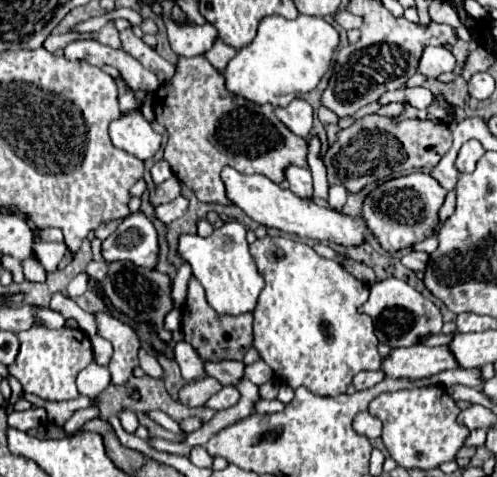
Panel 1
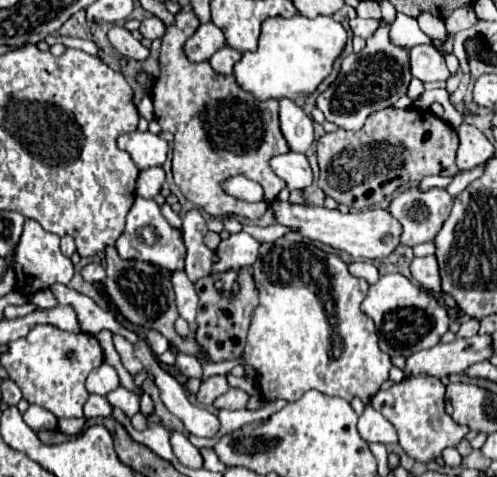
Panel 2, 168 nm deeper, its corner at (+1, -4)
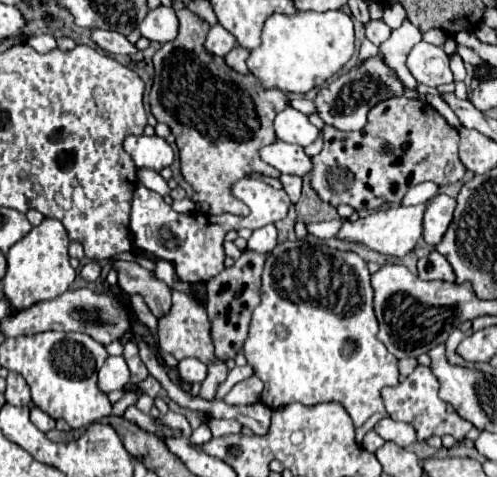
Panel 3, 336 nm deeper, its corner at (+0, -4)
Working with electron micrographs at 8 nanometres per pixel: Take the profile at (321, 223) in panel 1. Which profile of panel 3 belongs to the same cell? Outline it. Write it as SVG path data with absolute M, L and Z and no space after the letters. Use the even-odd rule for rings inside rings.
M419 204L419 206L397 206L397 208L385 208L379 210L367 218L359 218L357 222L343 222L343 228L339 230L337 238L341 240L353 240L353 242L361 242L365 246L369 246L371 250L377 250L381 254L387 256L405 256L407 252L411 252L421 234L423 234L423 214L425 214L427 204Z

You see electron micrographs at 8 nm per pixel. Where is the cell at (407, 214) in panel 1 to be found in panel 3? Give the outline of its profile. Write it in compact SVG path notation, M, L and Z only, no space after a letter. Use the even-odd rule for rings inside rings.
M437 194L429 200L427 214L423 218L423 238L427 244L439 244L443 240L443 234L447 232L455 210L455 198Z

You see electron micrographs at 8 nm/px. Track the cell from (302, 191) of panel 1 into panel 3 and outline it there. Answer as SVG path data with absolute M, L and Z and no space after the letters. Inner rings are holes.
M273 142L259 150L261 160L277 168L281 174L295 174L305 176L311 170L311 158L303 152L301 146L287 144L287 142Z

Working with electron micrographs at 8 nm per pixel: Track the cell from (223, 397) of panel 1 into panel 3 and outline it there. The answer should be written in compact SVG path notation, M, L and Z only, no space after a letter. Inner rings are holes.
M251 376L251 378L235 384L233 390L225 396L225 402L231 406L255 404L255 402L259 402L261 392L263 392L263 382L257 376Z

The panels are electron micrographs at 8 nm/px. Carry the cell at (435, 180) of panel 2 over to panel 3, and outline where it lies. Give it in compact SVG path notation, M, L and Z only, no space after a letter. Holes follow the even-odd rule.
M423 182L419 186L413 186L401 200L403 206L413 206L413 204L423 204L427 200L431 200L433 196L437 196L439 188L433 182Z

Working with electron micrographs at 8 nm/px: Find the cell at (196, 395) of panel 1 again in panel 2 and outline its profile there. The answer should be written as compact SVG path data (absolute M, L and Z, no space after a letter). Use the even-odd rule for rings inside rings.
M210 376L208 380L204 380L204 384L200 386L198 394L196 394L196 400L198 404L202 406L212 406L212 402L222 396L224 392L228 392L228 380L226 376Z

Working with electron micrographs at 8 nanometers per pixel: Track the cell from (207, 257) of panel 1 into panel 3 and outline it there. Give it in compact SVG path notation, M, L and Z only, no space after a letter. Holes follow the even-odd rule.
M267 224L263 228L257 228L253 236L249 238L249 250L257 252L271 252L277 246L277 228L275 224Z

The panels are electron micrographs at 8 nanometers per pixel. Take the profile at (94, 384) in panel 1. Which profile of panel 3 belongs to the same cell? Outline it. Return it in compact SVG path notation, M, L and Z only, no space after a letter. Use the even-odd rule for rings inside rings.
M109 356L103 368L99 370L99 388L107 394L113 390L121 390L129 380L131 374L123 356Z

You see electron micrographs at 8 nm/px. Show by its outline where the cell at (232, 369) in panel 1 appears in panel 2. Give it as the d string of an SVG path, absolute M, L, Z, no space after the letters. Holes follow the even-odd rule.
M106 246L104 248L104 256L106 256L106 292L110 296L110 300L116 304L118 312L132 324L142 326L144 330L156 330L160 332L174 348L178 348L178 352L196 356L200 354L200 346L194 338L182 338L176 334L174 330L174 322L178 318L178 308L176 308L176 300L174 300L174 290L170 280L156 268L150 266L148 262L136 262L136 260L122 260L116 254L114 246Z

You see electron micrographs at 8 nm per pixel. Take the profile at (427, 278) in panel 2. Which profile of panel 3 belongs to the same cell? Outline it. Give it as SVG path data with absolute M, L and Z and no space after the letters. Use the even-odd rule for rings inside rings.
M433 250L427 258L419 258L417 270L419 270L419 278L423 280L447 280L447 282L455 280L455 272L451 264L437 250Z

